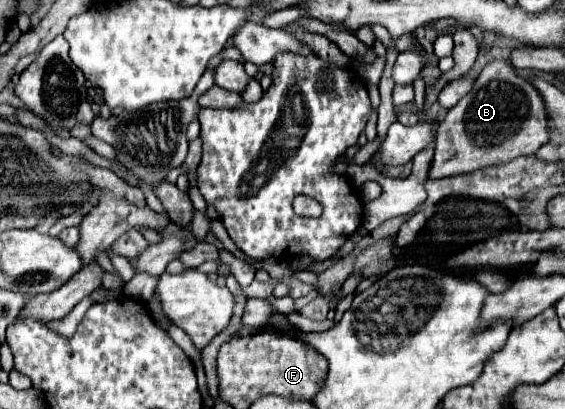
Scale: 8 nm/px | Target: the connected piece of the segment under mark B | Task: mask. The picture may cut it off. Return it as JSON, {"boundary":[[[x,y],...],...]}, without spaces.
{"boundary":[[[492,60],[482,68],[474,88],[438,124],[436,152],[428,176],[444,178],[502,164],[510,158],[534,154],[548,140],[548,110],[542,94],[516,72],[510,60]]]}

